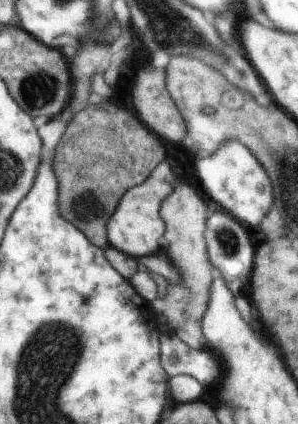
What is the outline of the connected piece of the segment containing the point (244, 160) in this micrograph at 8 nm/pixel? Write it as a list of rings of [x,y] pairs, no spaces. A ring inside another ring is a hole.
[[[238,140],[220,144],[208,157],[198,157],[196,177],[210,199],[214,199],[224,211],[234,215],[241,225],[243,223],[248,228],[258,227],[273,205],[271,180],[266,170],[251,150]]]

